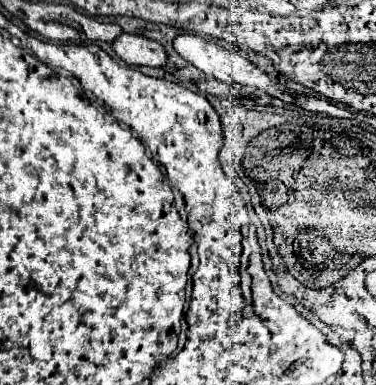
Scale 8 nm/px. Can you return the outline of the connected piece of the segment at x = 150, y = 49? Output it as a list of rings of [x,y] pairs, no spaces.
[[[120,33],[112,41],[114,53],[128,65],[148,65],[162,67],[166,63],[166,51],[160,43],[132,33]]]

